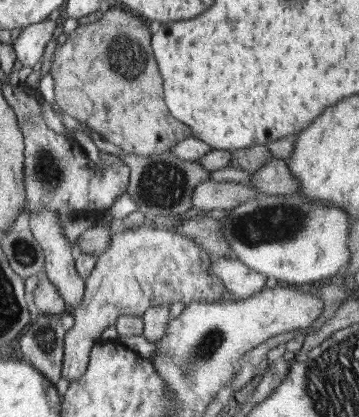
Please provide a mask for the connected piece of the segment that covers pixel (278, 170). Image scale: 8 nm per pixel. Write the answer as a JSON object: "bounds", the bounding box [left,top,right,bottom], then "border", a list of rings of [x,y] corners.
{"bounds":[249,159,301,196],"border":[[[270,159],[261,169],[251,173],[249,184],[265,195],[285,196],[297,192],[301,185],[291,175],[287,159]]]}

